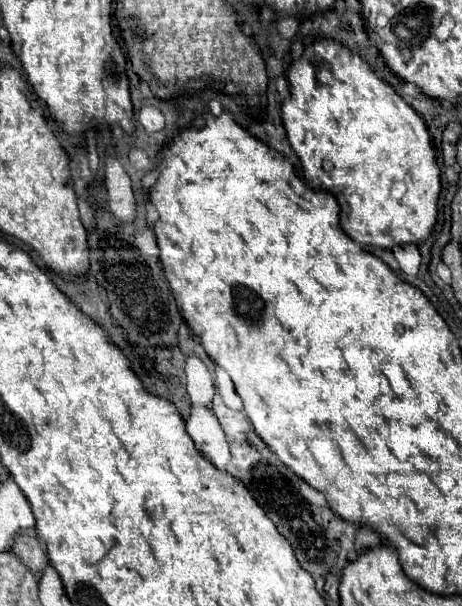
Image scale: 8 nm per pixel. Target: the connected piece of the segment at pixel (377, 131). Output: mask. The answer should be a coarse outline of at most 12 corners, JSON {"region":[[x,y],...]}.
{"region":[[316,38],[280,114],[342,230],[380,248],[436,224],[420,114]]}

